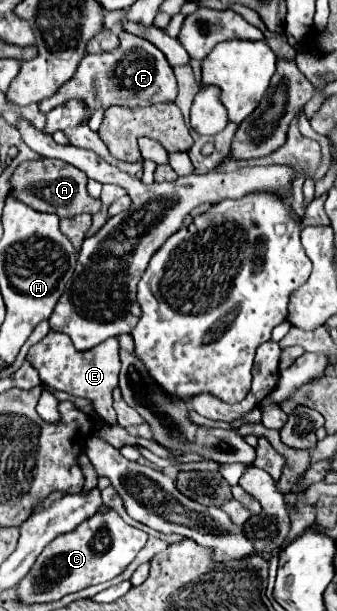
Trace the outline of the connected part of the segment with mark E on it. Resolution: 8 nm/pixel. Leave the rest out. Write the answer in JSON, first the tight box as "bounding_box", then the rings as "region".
{"bounding_box":[29,332,121,424],"region":[[[49,332],[39,344],[31,346],[29,350],[29,360],[37,368],[39,378],[43,384],[69,392],[73,396],[83,396],[89,398],[97,410],[97,414],[107,422],[107,424],[117,424],[117,416],[113,410],[113,390],[119,384],[119,370],[121,370],[121,358],[119,358],[119,340],[109,338],[95,346],[93,350],[79,352],[75,350],[71,338],[63,336],[61,332]]]}

